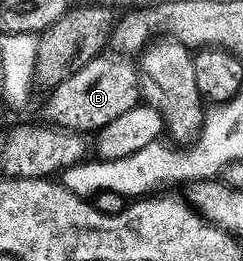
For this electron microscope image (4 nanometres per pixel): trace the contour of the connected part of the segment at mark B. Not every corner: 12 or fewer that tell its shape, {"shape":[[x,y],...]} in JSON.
{"shape":[[105,53],[51,92],[49,124],[99,133],[141,106],[141,68]]}

